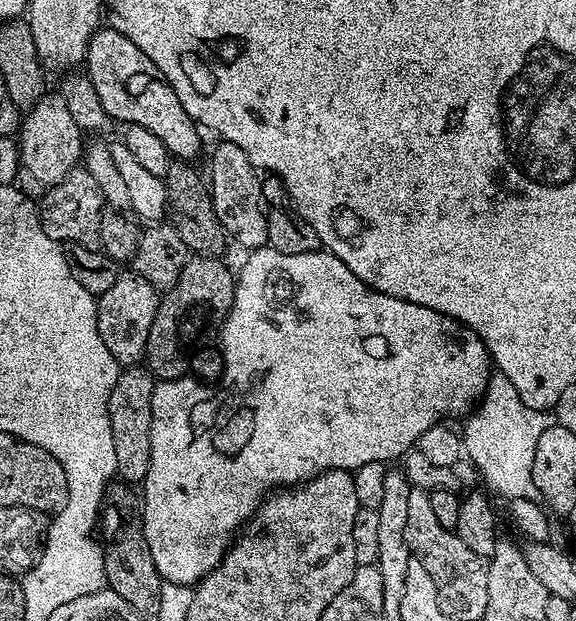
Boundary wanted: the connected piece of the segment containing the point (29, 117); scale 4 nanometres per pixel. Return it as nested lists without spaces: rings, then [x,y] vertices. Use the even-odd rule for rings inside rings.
[[[48,92],[25,113],[17,134],[19,159],[26,175],[37,179],[42,187],[61,183],[65,175],[80,164],[85,148],[85,134],[77,127],[65,99],[58,92]]]

